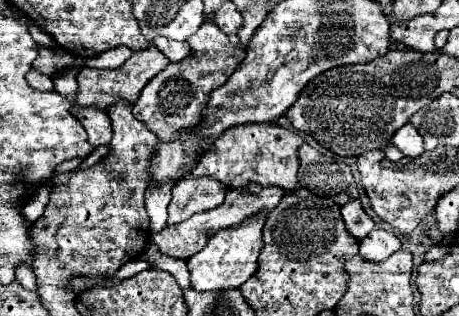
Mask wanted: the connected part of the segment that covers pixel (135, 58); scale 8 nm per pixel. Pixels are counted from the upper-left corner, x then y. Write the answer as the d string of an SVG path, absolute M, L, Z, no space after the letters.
M149 45L149 49L143 51L135 51L121 67L117 69L96 69L83 67L77 75L77 105L81 109L85 107L97 107L107 111L111 105L119 103L119 101L131 101L135 103L139 99L141 89L147 85L149 79L153 79L159 71L163 71L169 65L167 57L163 57L163 53L155 47Z

